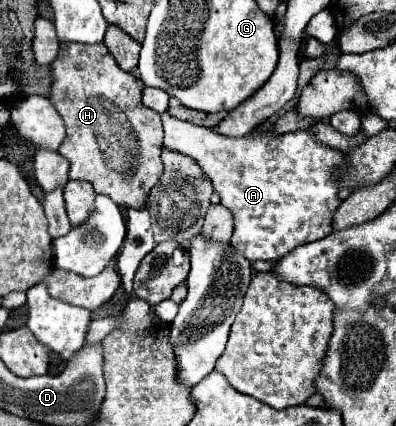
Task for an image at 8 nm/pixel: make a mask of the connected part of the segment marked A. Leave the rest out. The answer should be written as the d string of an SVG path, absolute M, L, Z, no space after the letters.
M169 112L163 116L163 128L165 128L165 148L179 152L183 156L193 158L203 174L211 180L213 190L219 194L221 206L231 210L235 230L231 236L231 246L241 252L249 262L253 260L279 260L287 252L291 252L297 246L321 240L331 234L331 222L333 212L339 208L341 200L337 198L337 184L329 180L329 168L341 160L341 152L321 146L315 142L313 132L309 130L297 130L281 136L273 136L269 132L271 124L265 122L259 126L259 130L251 132L245 138L227 138L217 136L211 128L195 126L189 122L181 122Z

